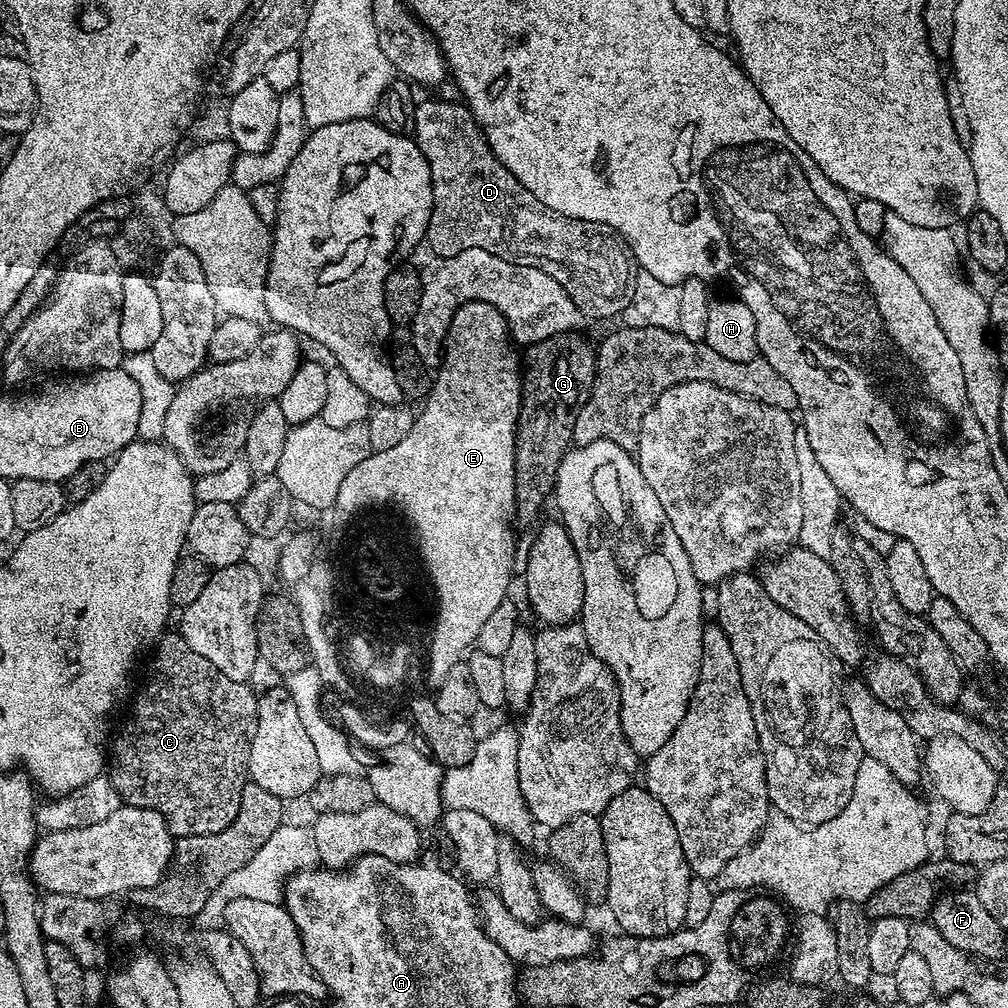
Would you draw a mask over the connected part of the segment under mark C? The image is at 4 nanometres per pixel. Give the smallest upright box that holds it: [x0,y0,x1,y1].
[110,634,258,837]

